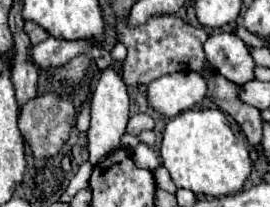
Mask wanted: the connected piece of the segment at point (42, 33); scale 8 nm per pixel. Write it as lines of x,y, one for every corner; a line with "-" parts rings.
25,22
25,32
29,34
29,38
31,38
33,44
39,44
39,42
43,42
43,40
49,38
47,30
43,30
43,28
41,28
39,24
35,24
35,22

